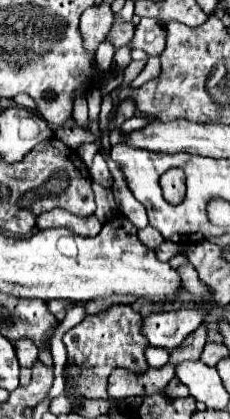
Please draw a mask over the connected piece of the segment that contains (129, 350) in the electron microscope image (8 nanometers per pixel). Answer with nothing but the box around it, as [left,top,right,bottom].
[63,305,149,399]

